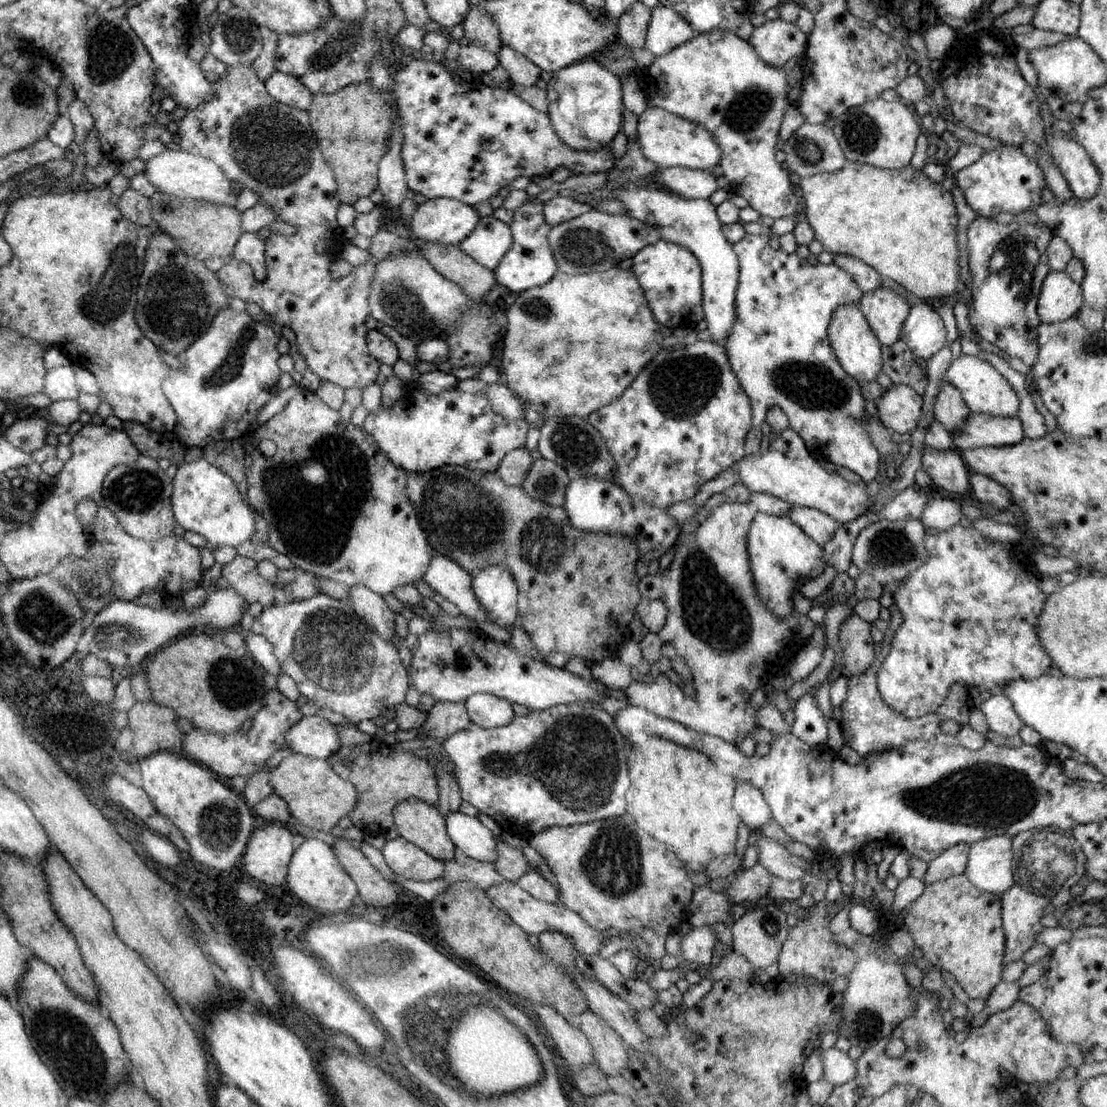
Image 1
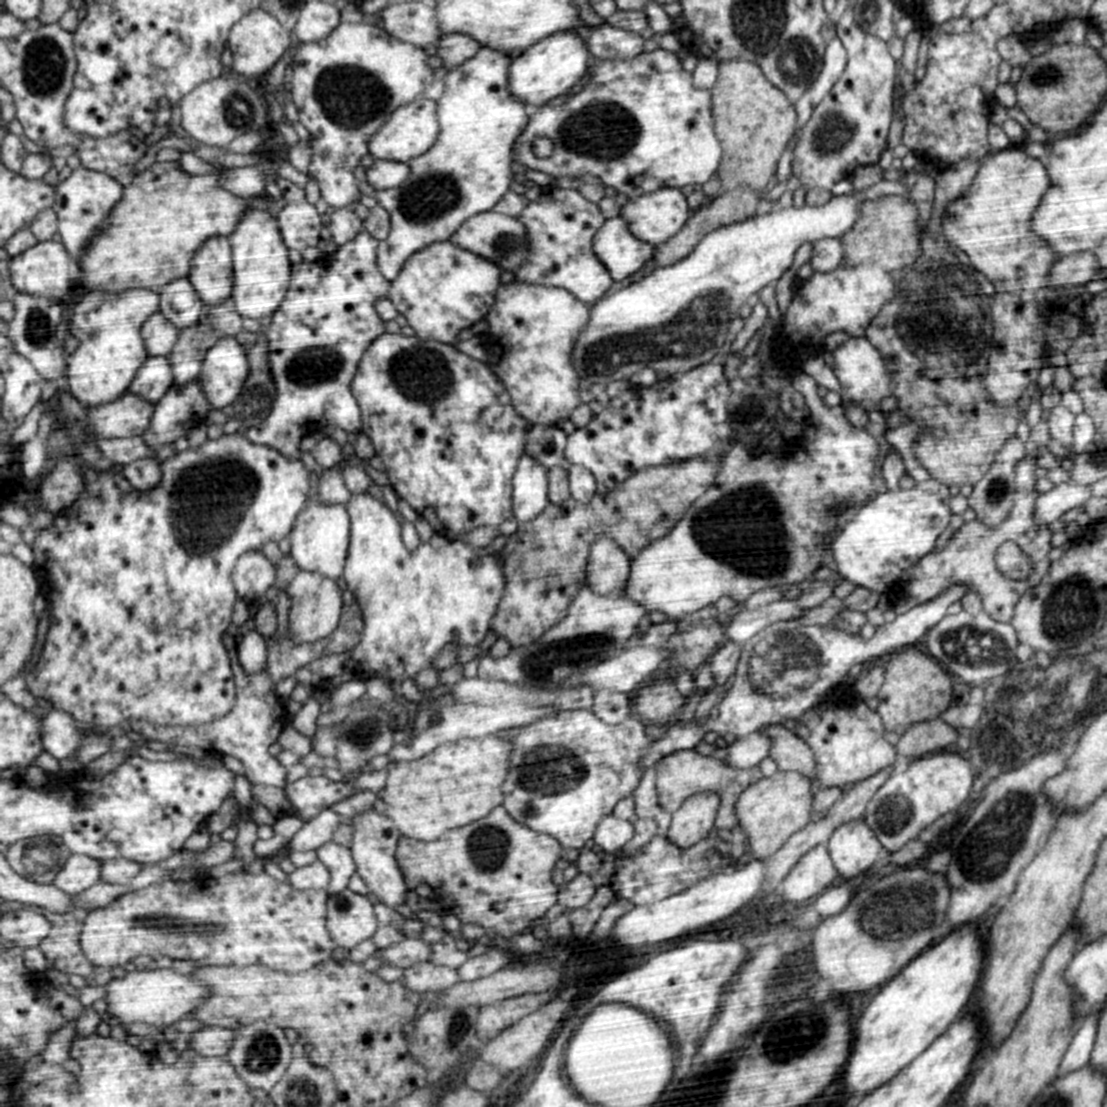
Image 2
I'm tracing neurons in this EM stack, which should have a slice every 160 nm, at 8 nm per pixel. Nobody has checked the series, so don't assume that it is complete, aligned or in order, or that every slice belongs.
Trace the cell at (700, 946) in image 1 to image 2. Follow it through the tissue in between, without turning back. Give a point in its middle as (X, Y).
(374, 838)

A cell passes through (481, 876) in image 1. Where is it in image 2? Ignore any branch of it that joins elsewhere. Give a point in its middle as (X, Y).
(573, 895)

